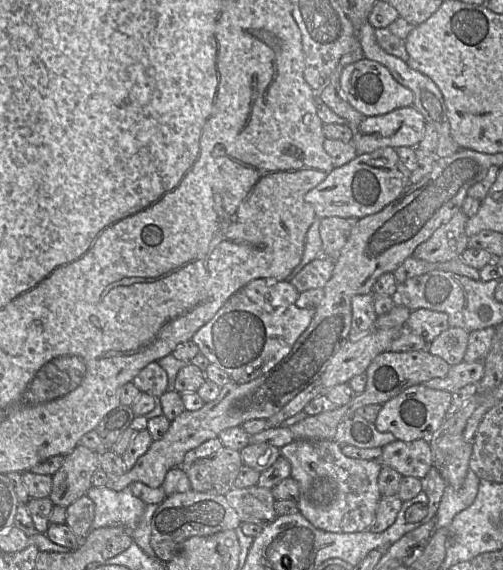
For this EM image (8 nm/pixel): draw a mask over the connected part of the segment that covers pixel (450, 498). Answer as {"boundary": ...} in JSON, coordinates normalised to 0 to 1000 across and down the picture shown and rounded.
{"boundary":[[[932,823],[917,858],[887,853],[867,905],[865,930],[889,928],[903,907],[942,881],[952,846],[948,833]]]}

